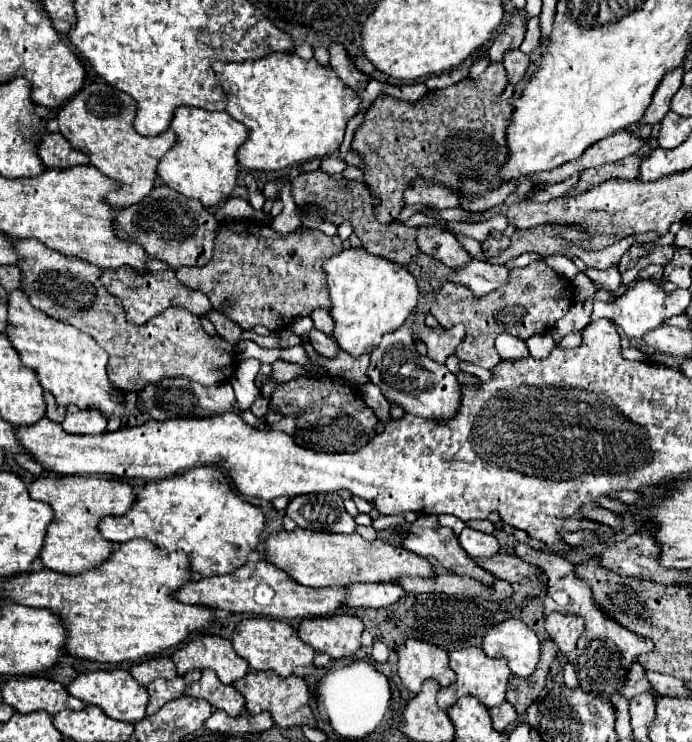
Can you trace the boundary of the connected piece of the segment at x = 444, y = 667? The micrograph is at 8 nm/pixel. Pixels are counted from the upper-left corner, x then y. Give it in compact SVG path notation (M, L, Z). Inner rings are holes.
M405 640L397 648L399 656L399 676L403 686L409 692L419 692L421 684L429 678L437 680L441 686L449 686L455 682L455 672L449 668L449 658L447 652L419 642L419 640Z

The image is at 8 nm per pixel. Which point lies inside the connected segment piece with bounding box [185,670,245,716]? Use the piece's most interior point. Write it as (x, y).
(226, 698)

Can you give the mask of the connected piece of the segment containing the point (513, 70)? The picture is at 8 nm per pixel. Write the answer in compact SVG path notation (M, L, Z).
M519 48L515 50L507 50L503 54L503 66L507 70L507 78L511 84L519 84L527 66L529 66L529 56L523 54Z

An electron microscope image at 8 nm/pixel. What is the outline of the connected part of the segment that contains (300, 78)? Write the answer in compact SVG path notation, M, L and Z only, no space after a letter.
M269 54L265 58L239 64L217 62L213 66L213 72L227 96L225 112L247 128L247 140L237 150L237 162L249 170L273 172L333 154L335 150L339 150L345 136L345 126L357 114L361 102L359 96L351 88L347 88L329 66L325 68L317 64L315 58L305 62L297 54Z

